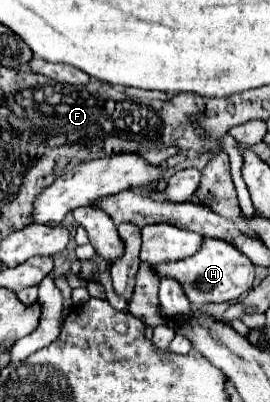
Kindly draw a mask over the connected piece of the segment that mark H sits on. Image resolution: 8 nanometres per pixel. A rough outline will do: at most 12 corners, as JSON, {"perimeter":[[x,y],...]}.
{"perimeter":[[206,237],[188,259],[154,267],[184,285],[192,305],[250,291],[254,263]]}

